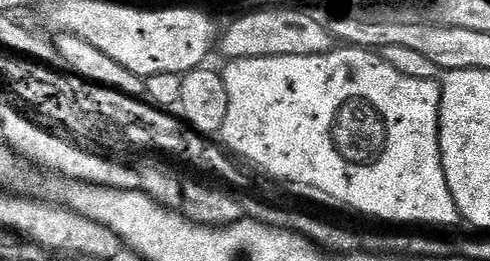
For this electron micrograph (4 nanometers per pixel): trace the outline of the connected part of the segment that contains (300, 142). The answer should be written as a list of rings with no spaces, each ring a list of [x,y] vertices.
[[[340,45],[335,50],[318,56],[266,56],[257,59],[234,59],[225,62],[222,67],[226,85],[226,121],[222,125],[219,138],[223,146],[234,154],[241,155],[248,163],[253,163],[260,171],[265,171],[272,179],[281,179],[284,183],[297,183],[300,187],[309,187],[352,211],[361,211],[364,215],[373,215],[376,219],[385,219],[388,223],[433,223],[436,227],[452,227],[461,222],[460,210],[446,185],[446,173],[440,156],[440,89],[441,84],[432,79],[419,79],[416,75],[407,75],[399,71],[392,63],[383,59],[383,54],[367,47],[349,47]]]

